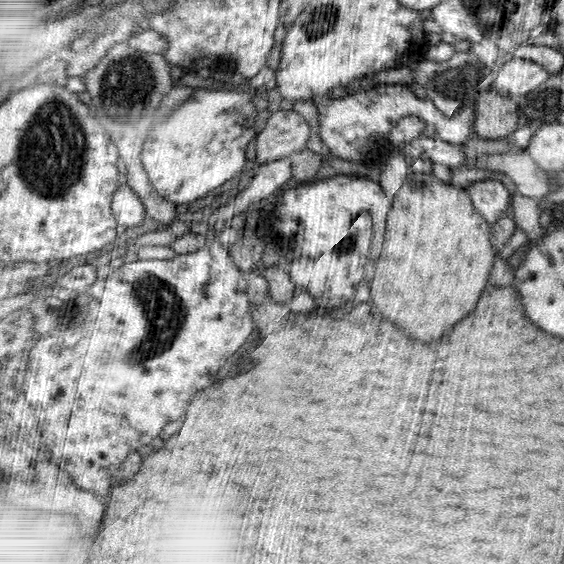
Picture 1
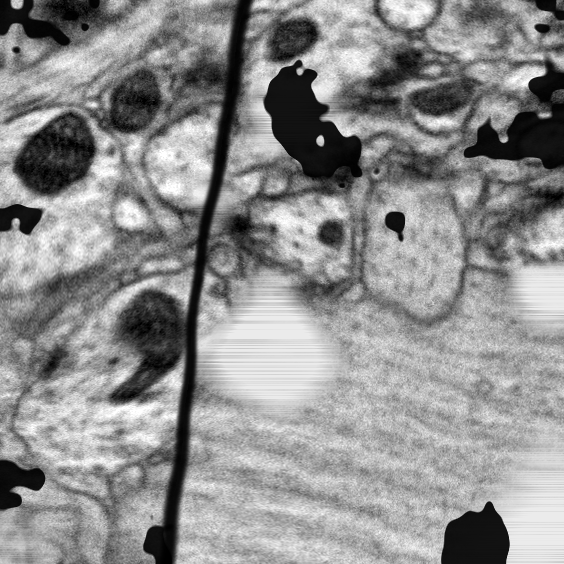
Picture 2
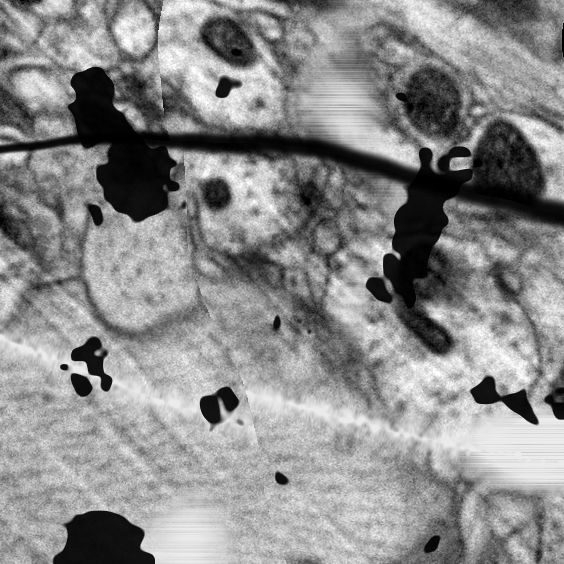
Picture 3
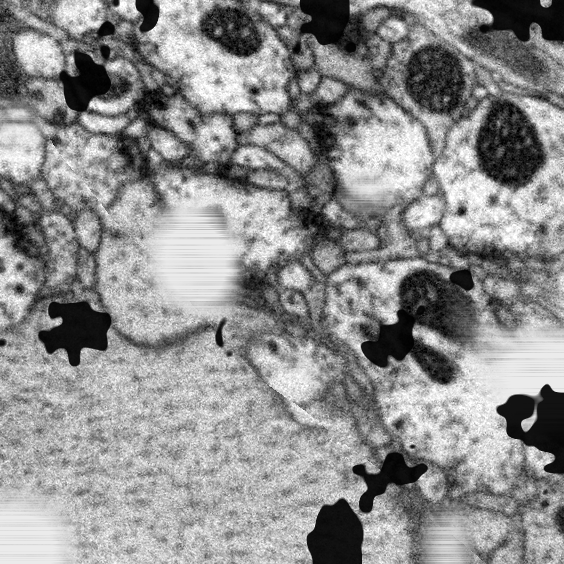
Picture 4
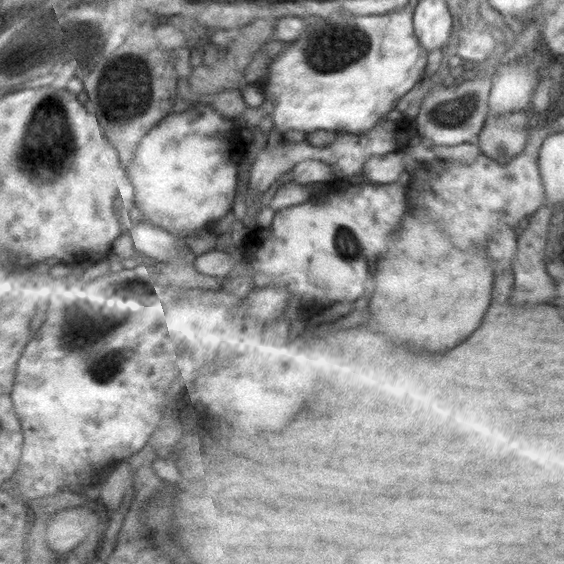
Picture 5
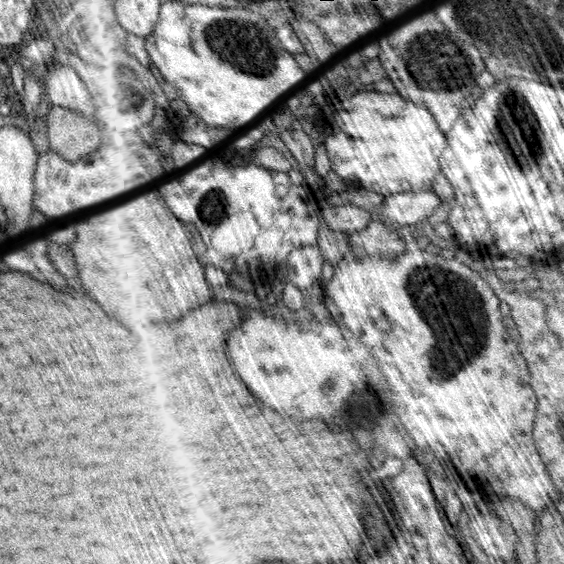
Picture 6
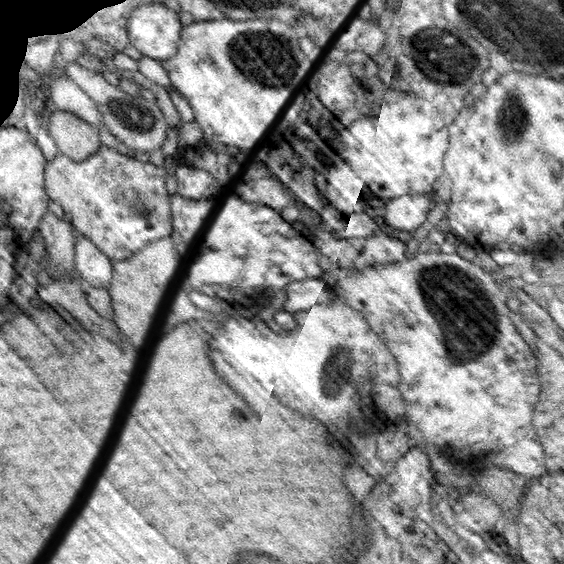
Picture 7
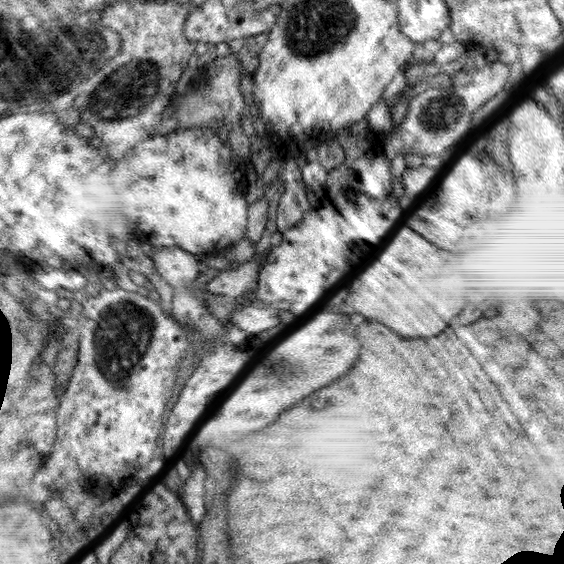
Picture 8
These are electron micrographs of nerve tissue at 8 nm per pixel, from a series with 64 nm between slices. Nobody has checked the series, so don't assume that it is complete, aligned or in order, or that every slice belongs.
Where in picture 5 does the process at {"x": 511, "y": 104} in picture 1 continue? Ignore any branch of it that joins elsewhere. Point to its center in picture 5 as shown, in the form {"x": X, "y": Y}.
{"x": 503, "y": 137}

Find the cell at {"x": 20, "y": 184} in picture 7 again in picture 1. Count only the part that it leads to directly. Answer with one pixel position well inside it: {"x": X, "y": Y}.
{"x": 557, "y": 146}

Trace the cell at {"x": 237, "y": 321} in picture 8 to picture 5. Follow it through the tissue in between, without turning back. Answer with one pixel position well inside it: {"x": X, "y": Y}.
{"x": 267, "y": 303}

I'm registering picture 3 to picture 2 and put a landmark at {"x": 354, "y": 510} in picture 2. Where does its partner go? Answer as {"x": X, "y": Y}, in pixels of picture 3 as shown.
{"x": 228, "y": 521}

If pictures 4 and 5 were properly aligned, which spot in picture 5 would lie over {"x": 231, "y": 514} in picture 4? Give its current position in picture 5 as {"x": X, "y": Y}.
{"x": 334, "y": 524}

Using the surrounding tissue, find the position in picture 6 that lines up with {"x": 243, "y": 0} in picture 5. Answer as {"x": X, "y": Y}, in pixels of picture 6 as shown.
{"x": 330, "y": 16}

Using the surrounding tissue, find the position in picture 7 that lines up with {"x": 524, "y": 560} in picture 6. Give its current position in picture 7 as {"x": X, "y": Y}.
{"x": 512, "y": 533}

